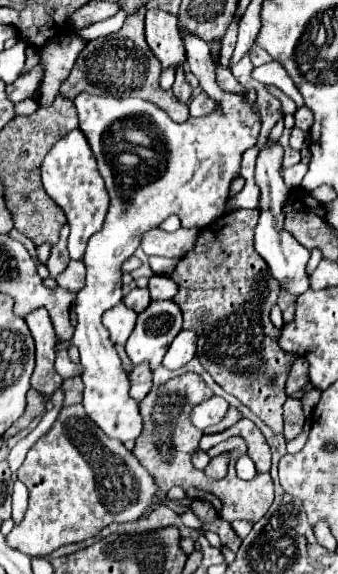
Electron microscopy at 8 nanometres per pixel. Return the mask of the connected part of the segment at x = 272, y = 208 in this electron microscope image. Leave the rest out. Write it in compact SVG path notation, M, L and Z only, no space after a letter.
M278 143L266 145L260 151L258 161L256 161L256 183L260 187L260 221L256 225L254 247L260 253L260 257L268 263L270 271L282 283L282 287L294 295L300 295L310 289L308 275L306 275L306 263L310 259L310 251L304 249L302 245L298 245L298 241L294 241L294 237L290 237L290 233L286 233L282 227L282 223L284 223L282 205L286 203L290 189L286 187L286 183L280 175L280 167L282 167L282 147Z

